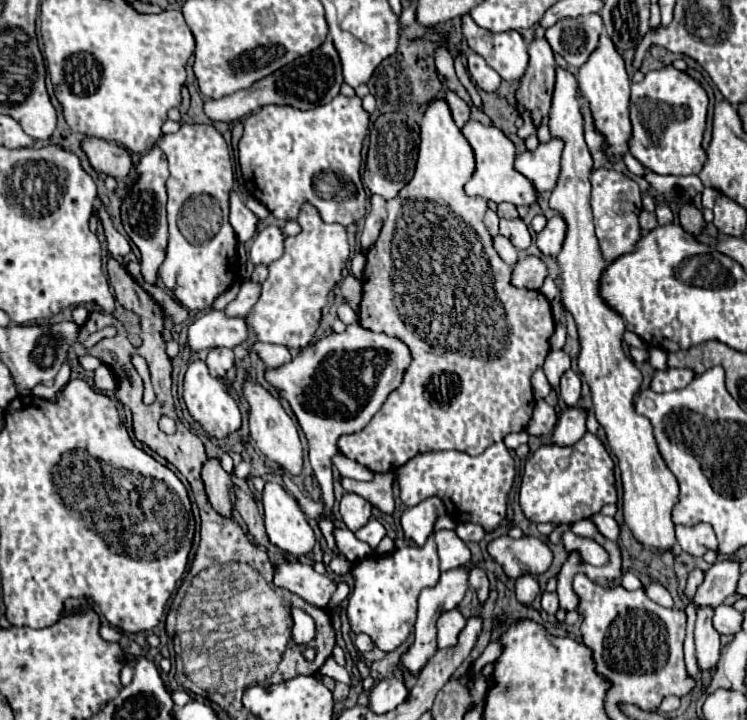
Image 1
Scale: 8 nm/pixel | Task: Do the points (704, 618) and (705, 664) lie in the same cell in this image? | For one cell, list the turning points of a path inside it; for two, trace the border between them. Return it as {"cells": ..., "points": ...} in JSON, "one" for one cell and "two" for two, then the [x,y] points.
{"cells":"one","points":[[701,641]]}

